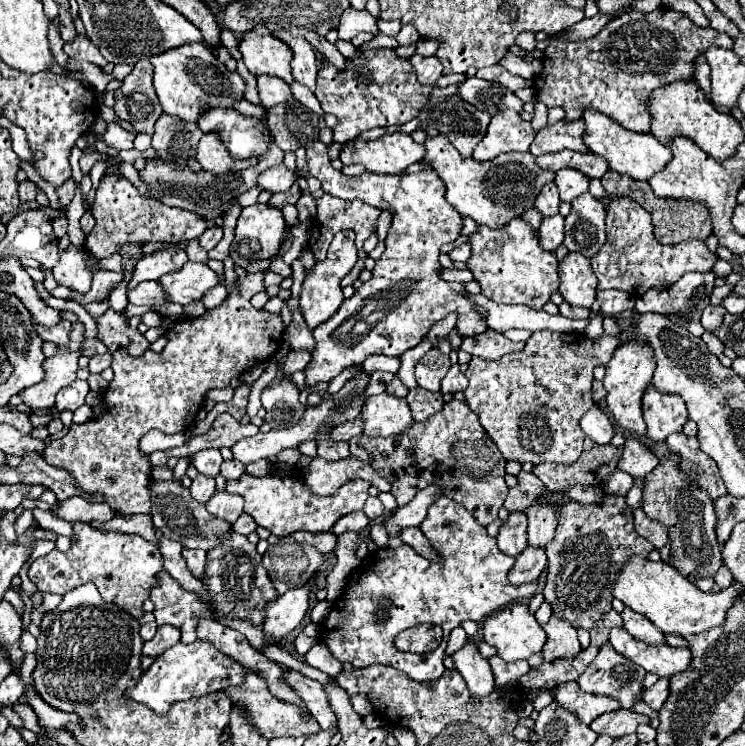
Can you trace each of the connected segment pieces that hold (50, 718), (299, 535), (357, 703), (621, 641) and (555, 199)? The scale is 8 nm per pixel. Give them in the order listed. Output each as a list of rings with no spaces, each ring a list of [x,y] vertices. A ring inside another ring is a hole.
[[[33,688],[27,692],[27,698],[29,698],[29,706],[37,712],[39,716],[39,722],[45,726],[45,728],[51,728],[51,730],[63,730],[63,724],[65,722],[79,722],[77,716],[69,714],[69,712],[55,712],[55,708],[51,708],[49,704],[45,704],[37,692],[33,692]]]
[[[329,530],[329,532],[317,532],[317,534],[313,534],[313,532],[295,532],[293,538],[297,542],[305,542],[305,544],[315,546],[321,554],[331,552],[335,548],[335,542],[337,542],[337,536],[333,534],[333,530]]]
[[[358,694],[350,697],[351,704],[354,710],[361,716],[364,717],[374,712],[369,700],[365,696]]]
[[[613,628],[609,642],[625,658],[663,678],[671,678],[673,674],[687,670],[691,662],[689,648],[673,648],[669,644],[653,646],[633,638],[625,628]]]
[[[549,182],[541,188],[541,194],[537,194],[535,198],[535,208],[543,214],[543,216],[553,216],[559,212],[559,192],[555,182]]]

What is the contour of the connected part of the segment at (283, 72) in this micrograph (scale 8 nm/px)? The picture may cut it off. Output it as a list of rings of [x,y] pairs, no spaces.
[[[253,30],[245,32],[239,42],[239,52],[243,54],[243,62],[251,74],[277,76],[287,84],[293,82],[289,66],[293,52],[289,52],[289,46],[275,36],[259,36]]]

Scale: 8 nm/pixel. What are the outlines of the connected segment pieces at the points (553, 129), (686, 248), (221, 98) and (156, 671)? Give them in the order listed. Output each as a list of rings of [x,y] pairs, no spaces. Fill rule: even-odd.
[[[559,120],[555,124],[547,124],[541,128],[533,140],[533,156],[541,156],[547,152],[559,152],[559,150],[577,150],[577,152],[587,152],[585,144],[581,140],[585,130],[583,120],[575,122],[565,122]]]
[[[627,196],[611,198],[607,206],[607,240],[601,250],[591,258],[597,276],[597,290],[625,290],[641,296],[647,290],[663,290],[675,284],[687,272],[709,272],[717,260],[701,240],[685,240],[675,246],[661,246],[651,236],[651,218],[635,200]]]
[[[193,42],[171,48],[167,52],[161,52],[159,56],[153,56],[151,64],[155,92],[159,96],[163,112],[177,116],[181,120],[197,122],[197,116],[201,116],[205,108],[213,106],[233,108],[233,104],[243,98],[245,92],[243,78],[237,72],[229,72],[205,44]]]
[[[195,640],[191,644],[177,642],[169,650],[165,650],[149,670],[141,676],[139,684],[131,690],[127,690],[127,696],[135,702],[147,704],[153,712],[165,714],[173,702],[189,700],[193,696],[205,696],[215,690],[225,690],[231,686],[237,686],[245,680],[247,668],[243,668],[239,662],[231,660],[227,654],[213,648],[207,640]]]

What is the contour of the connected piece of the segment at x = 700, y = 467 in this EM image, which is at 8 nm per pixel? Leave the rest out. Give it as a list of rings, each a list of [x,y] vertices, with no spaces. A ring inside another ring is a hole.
[[[675,432],[665,442],[671,452],[677,452],[681,456],[681,472],[685,472],[685,476],[691,478],[697,486],[705,488],[713,500],[727,494],[727,488],[717,472],[717,466],[699,448],[695,436],[689,438],[683,432]]]

